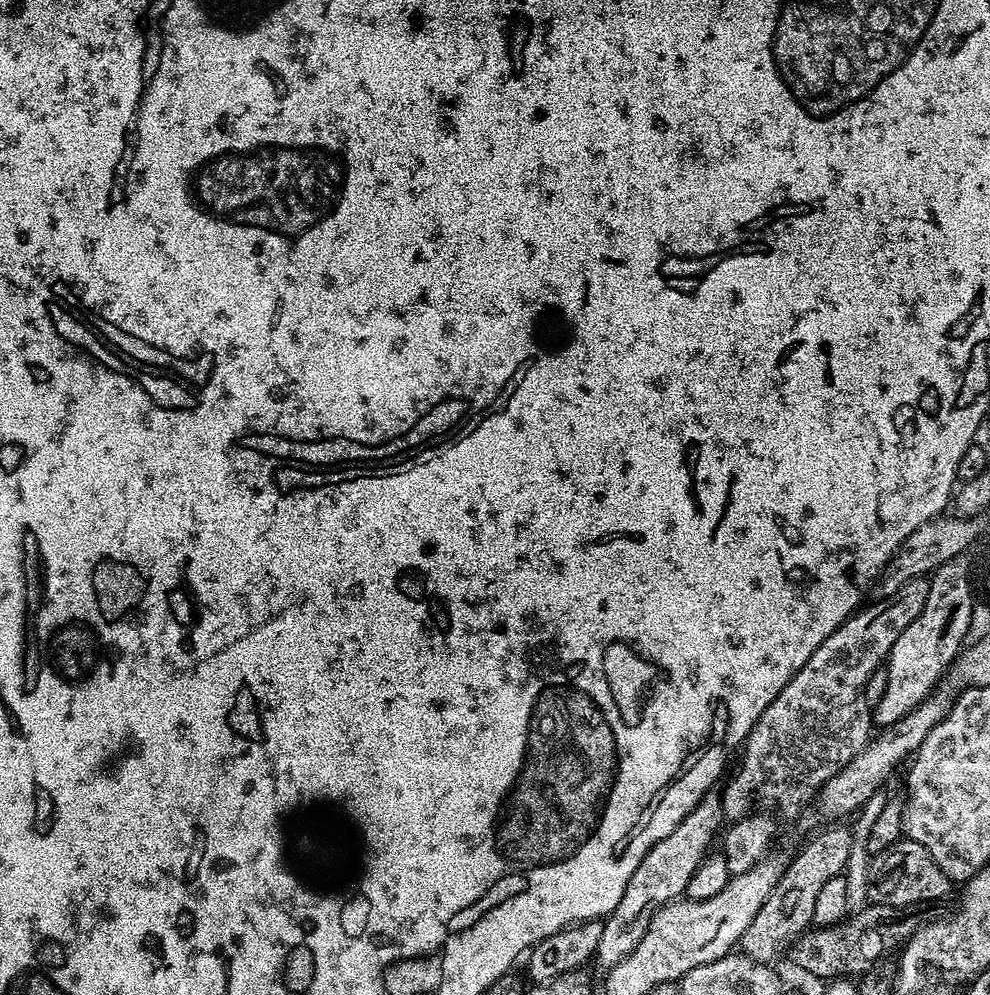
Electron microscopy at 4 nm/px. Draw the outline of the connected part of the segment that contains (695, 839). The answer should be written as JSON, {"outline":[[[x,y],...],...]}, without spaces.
{"outline":[[[716,794],[703,796],[696,809],[666,839],[655,844],[646,854],[638,870],[634,870],[630,882],[621,891],[622,902],[618,902],[612,915],[603,921],[602,938],[594,957],[594,964],[602,972],[611,970],[625,960],[638,946],[638,942],[646,938],[652,913],[657,908],[663,908],[665,904],[681,899],[687,893],[688,883],[709,855],[708,847],[711,846],[720,823],[725,823],[725,820],[723,799]]]}

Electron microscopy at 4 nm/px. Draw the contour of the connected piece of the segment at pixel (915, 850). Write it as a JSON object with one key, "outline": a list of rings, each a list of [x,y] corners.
{"outline":[[[901,838],[888,848],[871,857],[869,870],[868,898],[872,904],[894,907],[901,910],[915,909],[915,904],[928,904],[940,900],[948,892],[948,875],[934,862],[930,850],[918,842]]]}

